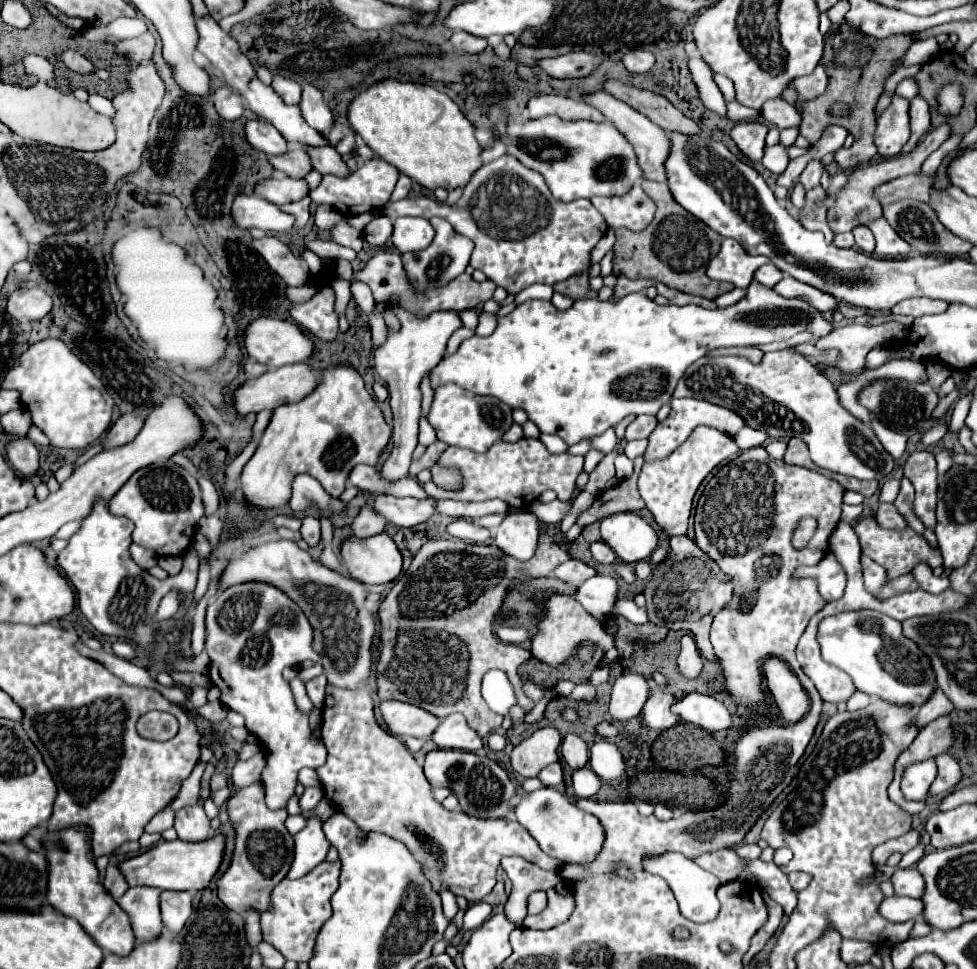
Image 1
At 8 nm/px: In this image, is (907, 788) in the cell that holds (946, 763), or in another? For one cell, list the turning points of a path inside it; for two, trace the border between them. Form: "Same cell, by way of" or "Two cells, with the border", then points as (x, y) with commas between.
Two cells, with the border (929, 798), (928, 793), (930, 787), (932, 786), (932, 783), (936, 780), (936, 777), (938, 776), (938, 768), (935, 759)

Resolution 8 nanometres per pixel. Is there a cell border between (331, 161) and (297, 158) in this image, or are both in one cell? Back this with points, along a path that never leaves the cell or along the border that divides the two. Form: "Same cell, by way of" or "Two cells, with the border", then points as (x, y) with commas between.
Two cells, with the border (306, 149), (308, 155), (310, 155), (313, 170)

